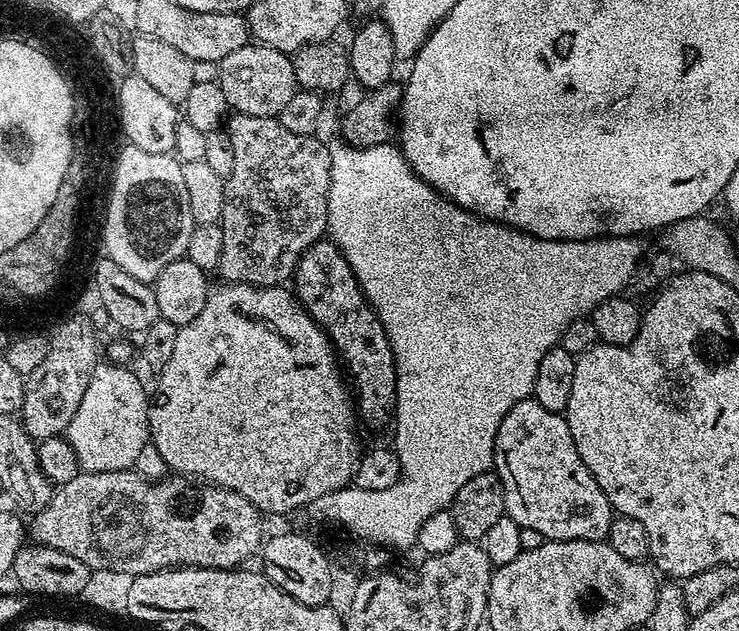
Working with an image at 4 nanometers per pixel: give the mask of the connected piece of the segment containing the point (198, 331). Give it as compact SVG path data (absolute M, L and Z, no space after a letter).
M229 283L220 287L224 288L218 289L217 292L216 289L209 291L206 306L202 306L202 314L198 314L194 322L179 325L178 342L174 342L170 362L166 362L166 366L159 369L160 397L157 400L155 398L148 410L151 447L156 447L157 454L176 471L173 473L183 474L188 478L201 476L204 479L201 481L211 482L221 488L229 488L230 491L245 496L255 508L259 508L264 514L292 512L300 507L303 509L312 504L314 498L322 498L322 494L349 487L358 459L356 436L352 433L354 404L350 399L349 389L342 379L342 372L338 367L338 356L327 332L305 312L304 305L289 289L287 292L287 287L255 288L253 284Z

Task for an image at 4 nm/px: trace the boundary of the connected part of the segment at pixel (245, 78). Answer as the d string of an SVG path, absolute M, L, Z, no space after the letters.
M249 42L242 46L242 50L226 54L226 58L222 58L218 63L218 83L222 86L222 94L226 94L226 102L233 113L250 114L254 118L279 117L286 107L286 102L298 91L291 55L265 44Z

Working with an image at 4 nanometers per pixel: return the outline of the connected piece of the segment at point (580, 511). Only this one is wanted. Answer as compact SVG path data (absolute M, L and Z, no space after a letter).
M534 398L512 409L496 442L495 463L504 483L502 503L507 516L520 528L530 527L549 540L603 541L612 529L614 509L602 486L586 470L586 462L574 446L567 419L546 410Z

